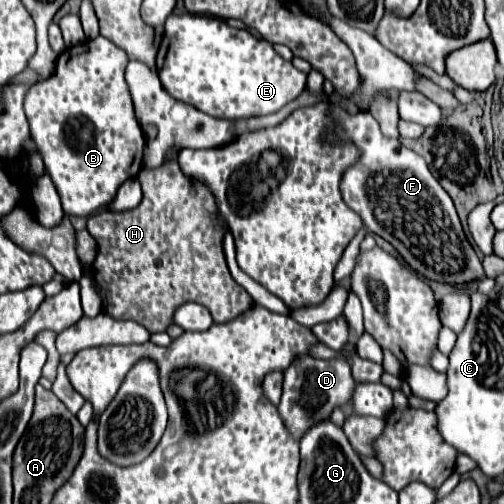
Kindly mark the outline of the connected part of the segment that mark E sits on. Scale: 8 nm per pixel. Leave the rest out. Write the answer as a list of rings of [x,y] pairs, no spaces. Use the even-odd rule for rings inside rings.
[[[171,14],[165,22],[165,34],[159,46],[159,54],[157,54],[157,70],[159,70],[159,80],[163,84],[163,88],[177,100],[195,106],[197,110],[215,116],[215,118],[225,118],[225,120],[241,120],[241,118],[255,118],[255,116],[267,116],[273,112],[279,112],[285,104],[293,102],[293,98],[297,98],[297,94],[301,94],[301,90],[305,90],[305,80],[307,74],[303,74],[301,70],[297,70],[291,62],[283,60],[275,50],[273,44],[263,40],[263,38],[255,38],[253,34],[249,34],[247,30],[237,30],[231,28],[227,22],[223,22],[221,18],[213,18],[213,16],[201,16],[201,14]]]

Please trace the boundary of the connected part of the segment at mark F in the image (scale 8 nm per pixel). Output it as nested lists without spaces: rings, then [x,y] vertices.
[[[333,106],[333,118],[341,122],[337,134],[361,148],[361,158],[341,180],[341,194],[365,222],[369,232],[385,238],[401,258],[427,280],[441,284],[467,284],[485,278],[481,260],[465,238],[455,204],[443,186],[433,178],[425,160],[399,140],[385,138],[369,112],[347,114]]]

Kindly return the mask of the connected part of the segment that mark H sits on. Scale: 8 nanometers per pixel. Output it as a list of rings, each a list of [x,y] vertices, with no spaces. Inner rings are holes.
[[[169,162],[169,164],[159,166],[159,168],[143,168],[137,178],[139,178],[141,188],[143,188],[143,200],[141,200],[141,204],[139,204],[137,208],[125,210],[125,212],[101,210],[101,212],[93,214],[93,216],[87,220],[87,230],[89,230],[89,234],[97,240],[97,258],[95,258],[95,262],[93,262],[93,278],[95,278],[97,284],[101,286],[103,312],[105,312],[105,314],[111,314],[113,318],[121,318],[121,320],[135,320],[135,322],[143,324],[149,332],[167,332],[167,328],[173,324],[173,314],[175,314],[175,310],[177,310],[179,306],[187,304],[187,302],[197,302],[197,304],[203,304],[205,308],[209,308],[209,312],[213,314],[213,320],[215,320],[217,324],[231,322],[231,320],[235,320],[237,316],[241,316],[243,312],[247,312],[247,310],[253,306],[253,300],[249,298],[247,290],[241,288],[241,286],[233,280],[233,276],[231,276],[231,272],[229,272],[229,268],[227,268],[227,264],[225,264],[225,254],[223,254],[221,242],[223,242],[223,234],[225,234],[227,228],[225,228],[223,218],[217,214],[217,204],[215,204],[213,194],[211,194],[203,184],[197,184],[197,182],[189,180],[189,178],[181,172],[181,168],[179,168],[177,162]]]

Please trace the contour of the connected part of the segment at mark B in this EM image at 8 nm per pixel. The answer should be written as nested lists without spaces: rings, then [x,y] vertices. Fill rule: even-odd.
[[[97,36],[81,46],[67,48],[63,56],[59,56],[59,64],[55,74],[41,84],[35,84],[25,100],[25,114],[31,126],[31,136],[37,144],[45,160],[47,174],[51,176],[65,214],[69,216],[89,216],[99,208],[105,208],[117,196],[119,186],[135,178],[143,168],[143,148],[145,148],[145,134],[137,124],[133,102],[129,96],[129,88],[125,82],[125,66],[129,58],[127,54],[117,48],[111,40]]]

